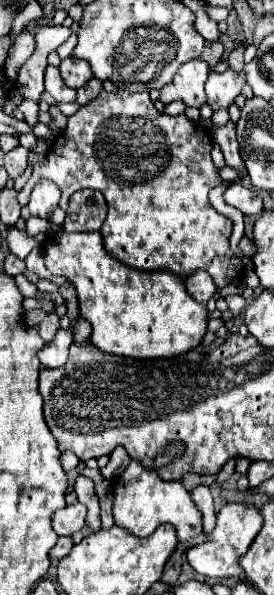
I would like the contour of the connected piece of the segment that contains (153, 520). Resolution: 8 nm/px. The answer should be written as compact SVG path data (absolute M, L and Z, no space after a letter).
M136 460L130 462L122 476L112 480L112 492L116 526L122 526L132 536L148 538L162 524L172 524L178 534L178 540L188 540L202 534L202 514L196 508L190 492L178 480L164 482L156 474L156 470L146 470Z

